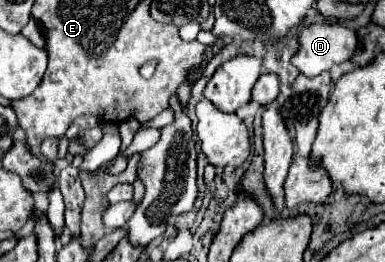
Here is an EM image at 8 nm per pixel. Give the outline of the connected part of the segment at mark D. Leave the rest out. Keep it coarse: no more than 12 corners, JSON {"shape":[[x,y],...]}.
{"shape":[[311,24],[291,64],[313,78],[349,60],[355,30]]}

